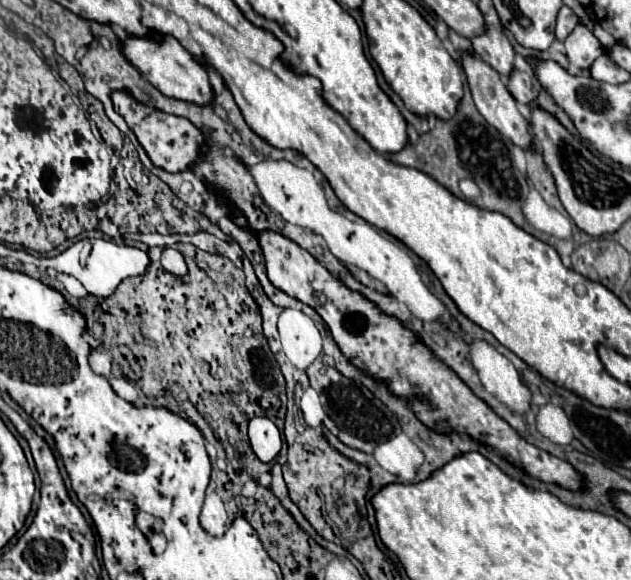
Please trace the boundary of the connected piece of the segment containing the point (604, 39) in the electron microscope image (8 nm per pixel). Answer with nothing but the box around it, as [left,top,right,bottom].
[593,23,615,49]

